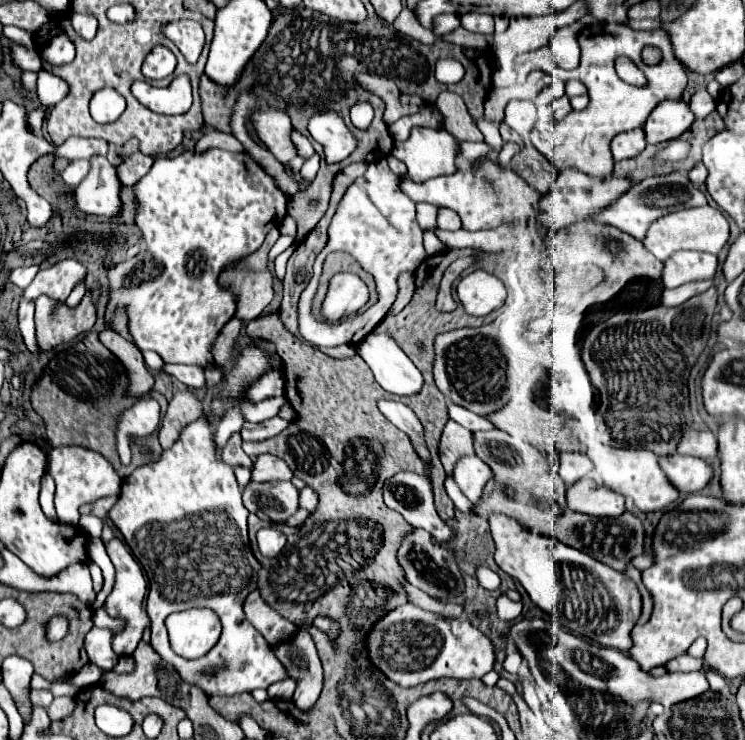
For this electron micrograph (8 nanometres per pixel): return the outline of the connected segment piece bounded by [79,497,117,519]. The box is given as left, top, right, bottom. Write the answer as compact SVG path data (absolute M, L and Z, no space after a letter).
M103 497L99 501L93 501L89 505L79 507L79 513L89 513L89 515L97 515L97 517L105 519L107 513L109 513L109 509L115 505L115 501L117 501L117 497Z

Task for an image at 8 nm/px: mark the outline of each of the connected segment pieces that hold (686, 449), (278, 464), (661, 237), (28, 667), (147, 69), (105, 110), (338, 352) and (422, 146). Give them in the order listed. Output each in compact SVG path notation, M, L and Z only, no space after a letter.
M689 429L681 441L677 443L677 453L681 455L693 455L699 459L711 459L717 455L717 439L711 431L695 431Z
M261 455L255 459L251 469L251 481L265 483L265 481L289 481L293 477L291 469L285 461L271 455Z
M695 207L695 209L683 209L677 213L669 213L657 221L653 221L649 225L649 231L643 239L643 245L647 251L651 251L657 259L665 261L669 259L675 251L681 249L689 249L689 251L705 251L705 253L713 253L717 255L723 245L729 239L729 223L725 219L725 215L715 209L715 207Z
M9 655L3 661L1 673L3 673L3 683L9 689L9 693L13 695L23 721L27 721L29 715L31 715L29 681L31 681L31 675L33 675L33 665L27 659L23 659L23 657Z
M155 45L153 51L149 51L149 55L145 57L143 63L143 75L147 79L163 79L167 75L173 73L175 69L175 55L171 53L169 47L165 45Z
M101 89L91 99L91 117L97 123L111 123L125 111L125 99L115 89Z
M341 345L341 347L331 347L331 349L323 349L325 355L329 357L337 357L337 359L347 359L347 357L353 357L355 355L355 347L351 345Z
M413 127L405 143L395 143L391 155L407 165L413 181L427 181L437 175L451 175L459 157L459 141L447 131Z

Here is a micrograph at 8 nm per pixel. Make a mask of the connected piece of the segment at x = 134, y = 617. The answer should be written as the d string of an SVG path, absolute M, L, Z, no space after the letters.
M111 539L107 543L107 553L115 565L115 585L105 601L105 609L111 617L125 619L125 628L112 637L112 648L118 655L131 655L137 643L141 641L143 629L149 625L149 617L143 604L148 592L148 581L145 579L144 571L141 571L141 565L135 561L125 543L121 543L119 539Z

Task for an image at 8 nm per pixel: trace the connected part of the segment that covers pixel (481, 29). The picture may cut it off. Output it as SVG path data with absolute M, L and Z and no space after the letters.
M469 13L469 15L463 15L461 17L461 25L465 29L469 29L469 31L475 31L475 33L491 33L493 31L493 21L485 13Z

